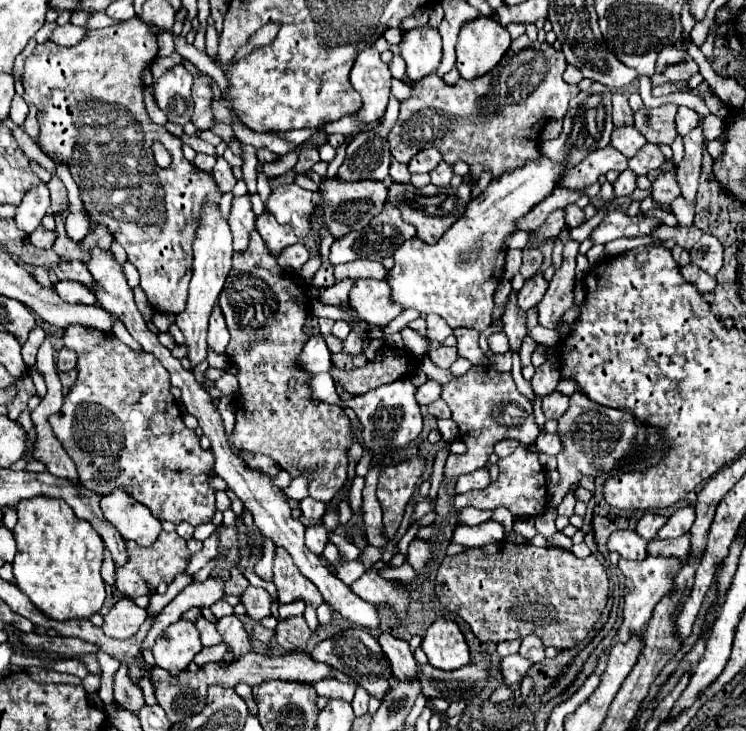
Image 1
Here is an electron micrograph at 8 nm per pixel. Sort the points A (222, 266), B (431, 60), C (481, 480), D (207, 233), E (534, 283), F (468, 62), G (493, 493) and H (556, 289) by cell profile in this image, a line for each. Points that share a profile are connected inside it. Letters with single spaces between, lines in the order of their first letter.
A D
B
C
E
F
G
H

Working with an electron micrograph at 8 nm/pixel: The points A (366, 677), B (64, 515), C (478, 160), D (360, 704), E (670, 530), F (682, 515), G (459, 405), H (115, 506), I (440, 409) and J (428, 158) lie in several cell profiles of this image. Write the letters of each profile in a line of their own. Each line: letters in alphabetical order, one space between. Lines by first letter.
A
B
C
D
E F
G
H
I
J

